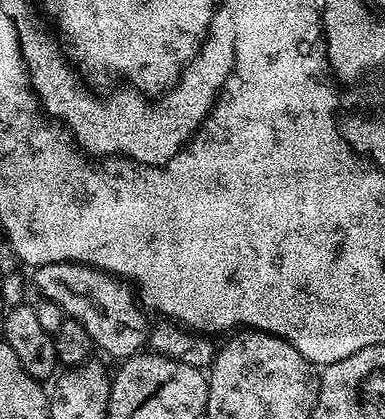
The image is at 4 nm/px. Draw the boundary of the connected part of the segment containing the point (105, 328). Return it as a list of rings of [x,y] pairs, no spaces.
[[[56,262],[39,266],[32,274],[38,295],[53,301],[66,319],[83,324],[100,353],[102,350],[116,360],[124,360],[135,357],[146,345],[151,326],[145,323],[146,311],[139,305],[138,295],[128,281],[105,270],[96,270],[94,266],[85,266],[82,262]]]

